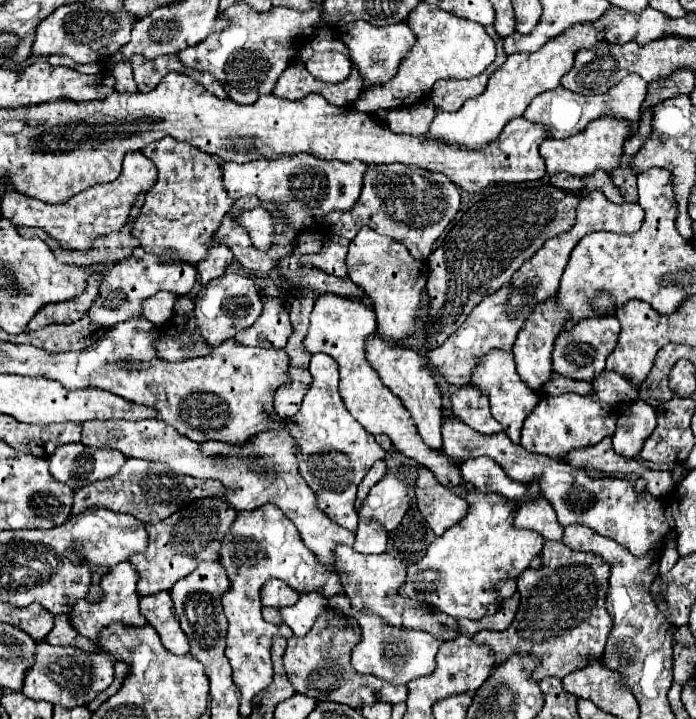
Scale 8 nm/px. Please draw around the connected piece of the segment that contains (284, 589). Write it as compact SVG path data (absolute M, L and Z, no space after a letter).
M268 580L262 586L260 596L262 596L264 606L274 606L274 608L292 606L298 600L298 592L294 592L284 580Z

